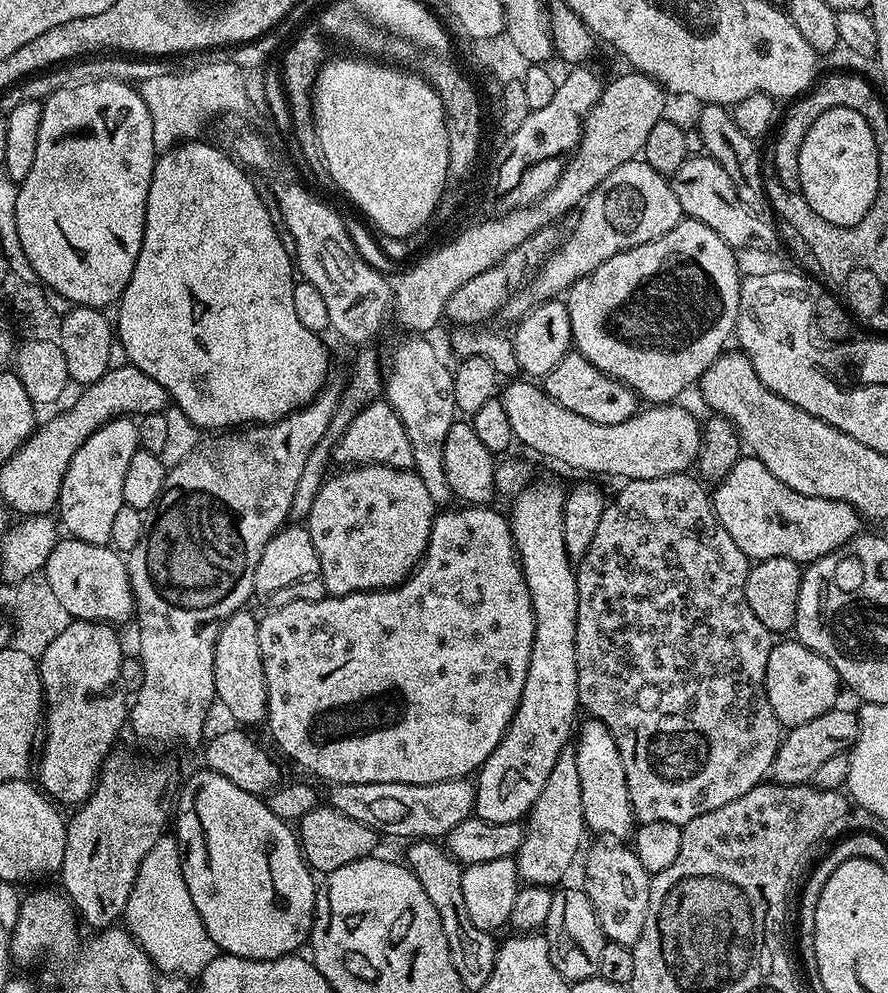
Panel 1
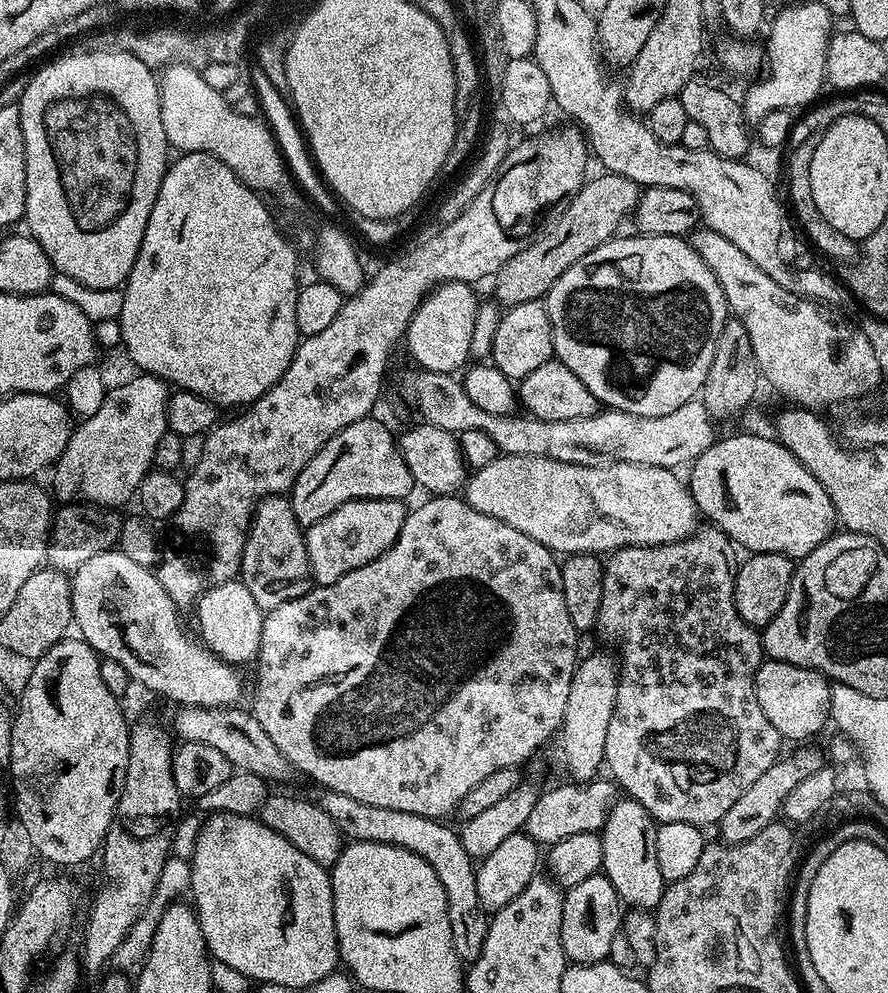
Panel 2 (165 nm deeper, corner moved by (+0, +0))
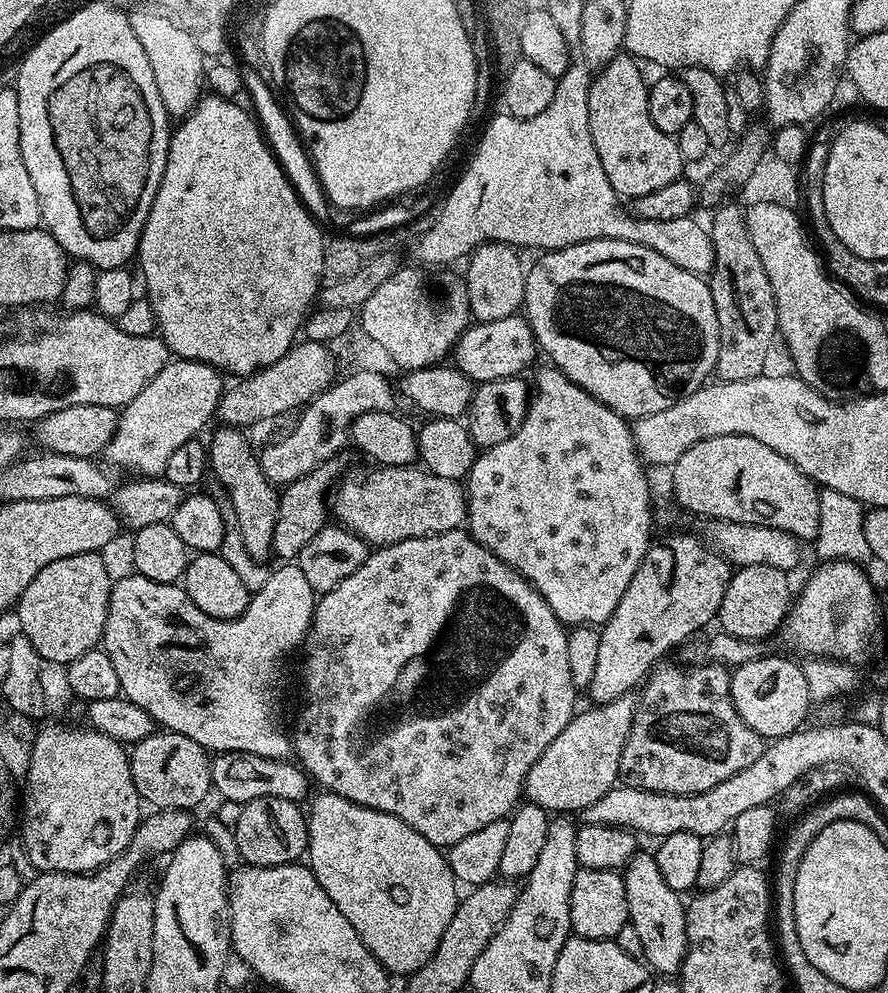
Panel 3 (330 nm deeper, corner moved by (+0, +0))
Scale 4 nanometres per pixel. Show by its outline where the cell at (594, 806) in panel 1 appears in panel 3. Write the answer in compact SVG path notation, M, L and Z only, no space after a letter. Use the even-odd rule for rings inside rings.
M637 851L624 865L622 875L626 886L628 923L634 926L638 939L642 941L643 963L661 977L675 977L684 965L684 955L688 949L686 904L681 893L666 886L666 878L662 878L662 870L658 870L658 862L651 851Z

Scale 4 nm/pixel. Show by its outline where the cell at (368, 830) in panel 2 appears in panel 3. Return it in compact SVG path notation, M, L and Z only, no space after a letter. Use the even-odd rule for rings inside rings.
M222 752L213 755L211 761L212 786L215 795L220 795L221 801L229 800L242 806L254 798L262 798L263 796L266 798L286 798L297 802L309 799L309 777L304 769L295 763L271 760L270 758L262 758L258 754L246 754L245 752Z

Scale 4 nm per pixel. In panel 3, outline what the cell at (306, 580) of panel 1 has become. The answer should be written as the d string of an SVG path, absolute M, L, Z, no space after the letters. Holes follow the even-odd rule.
M217 427L212 441L207 441L208 467L211 475L228 491L228 500L232 503L232 516L236 519L236 528L240 531L240 540L252 560L269 559L272 556L274 526L278 522L278 506L281 493L277 485L264 477L260 468L257 449L252 449L248 441L249 433L239 428Z

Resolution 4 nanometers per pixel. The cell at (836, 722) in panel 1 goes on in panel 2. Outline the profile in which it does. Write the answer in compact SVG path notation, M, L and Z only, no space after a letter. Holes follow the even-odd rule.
M804 746L793 748L796 749L789 756L788 753L781 755L780 759L774 762L774 766L770 766L770 770L762 774L762 778L757 778L752 785L746 786L734 806L726 810L718 825L719 839L723 843L741 844L764 830L766 826L770 826L781 815L786 794L790 794L790 790L794 790L794 786L798 786L798 782L803 782L809 774L814 774L814 770L825 767L826 758L824 760L818 751L806 750L804 748L807 747Z

